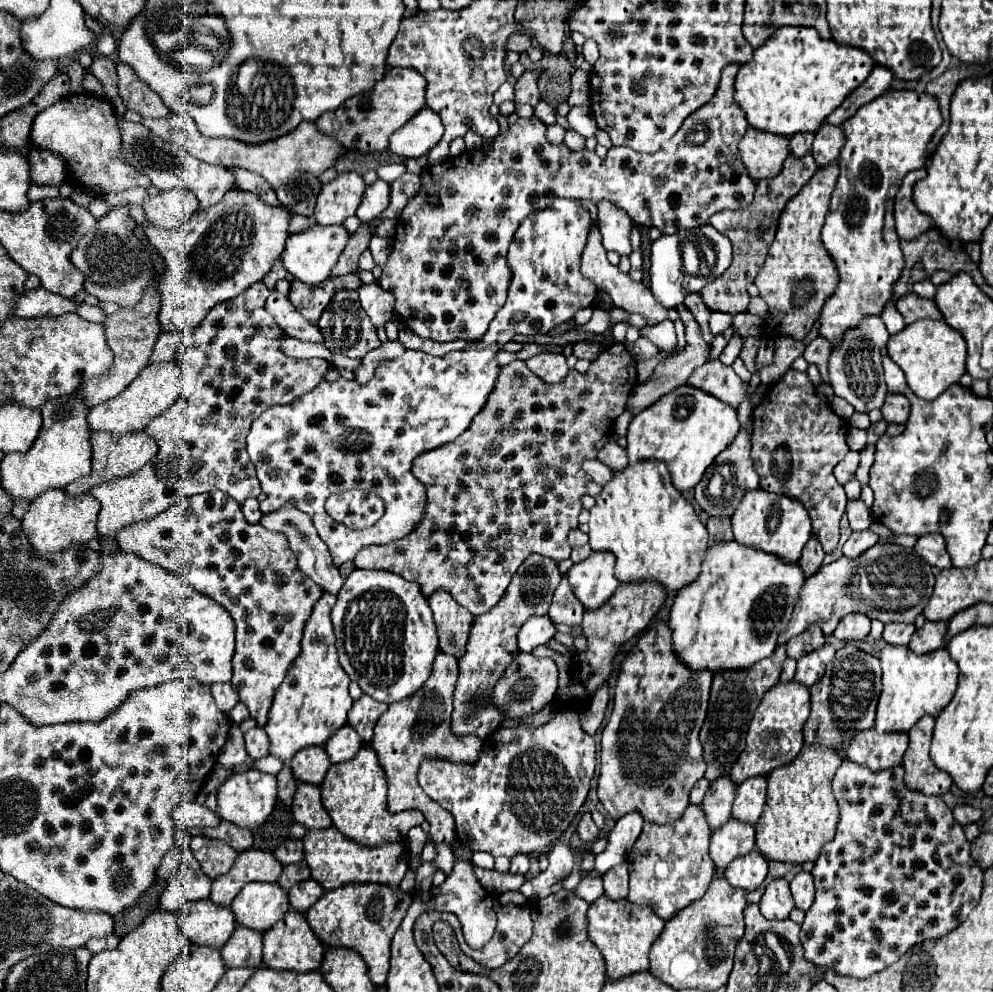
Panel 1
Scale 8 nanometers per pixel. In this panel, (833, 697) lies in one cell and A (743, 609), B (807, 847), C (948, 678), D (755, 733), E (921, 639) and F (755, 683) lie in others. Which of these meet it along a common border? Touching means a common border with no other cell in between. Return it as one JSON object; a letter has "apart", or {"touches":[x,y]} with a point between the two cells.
{"A":"apart","B":{"touches":[826,747]},"C":{"touches":[880,690]},"D":{"touches":[808,715]},"E":"apart","F":"apart"}

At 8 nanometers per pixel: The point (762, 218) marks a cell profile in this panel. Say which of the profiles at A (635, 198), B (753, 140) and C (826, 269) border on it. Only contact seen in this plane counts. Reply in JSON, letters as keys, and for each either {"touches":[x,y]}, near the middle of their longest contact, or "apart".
{"A":{"touches":[719,211]},"B":{"touches":[775,175]},"C":{"touches":[777,223]}}

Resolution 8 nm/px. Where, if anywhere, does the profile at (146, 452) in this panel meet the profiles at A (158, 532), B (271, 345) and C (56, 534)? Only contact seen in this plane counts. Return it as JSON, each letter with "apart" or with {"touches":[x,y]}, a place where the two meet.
{"A":"apart","B":{"touches":[138,470]},"C":{"touches":[75,495]}}

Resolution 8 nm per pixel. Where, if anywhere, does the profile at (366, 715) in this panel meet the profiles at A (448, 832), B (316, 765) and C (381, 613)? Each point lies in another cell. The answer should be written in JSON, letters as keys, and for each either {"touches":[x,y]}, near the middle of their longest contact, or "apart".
{"A":{"touches":[376,722]},"B":"apart","C":{"touches":[375,699]}}

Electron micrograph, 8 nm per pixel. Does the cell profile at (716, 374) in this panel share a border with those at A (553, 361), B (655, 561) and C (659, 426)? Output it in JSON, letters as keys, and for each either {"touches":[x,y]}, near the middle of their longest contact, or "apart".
{"A":"apart","B":"apart","C":{"touches":[712,395]}}

